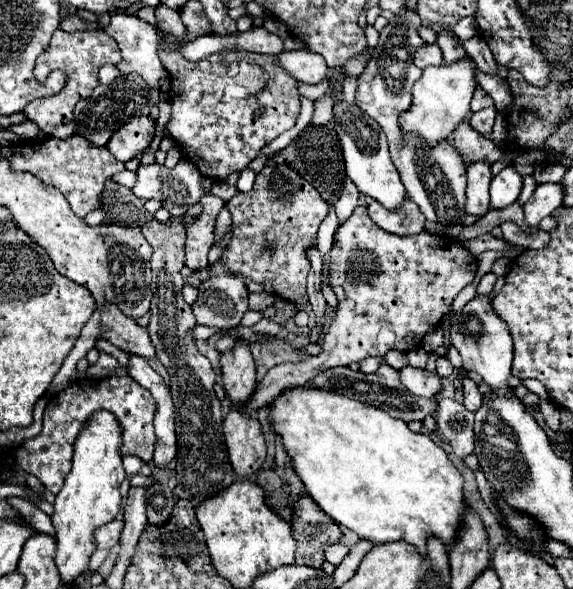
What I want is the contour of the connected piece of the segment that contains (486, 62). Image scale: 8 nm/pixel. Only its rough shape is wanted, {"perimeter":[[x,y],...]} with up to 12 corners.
{"perimeter":[[478,36],[466,40],[468,56],[484,74],[498,74],[490,48]]}

